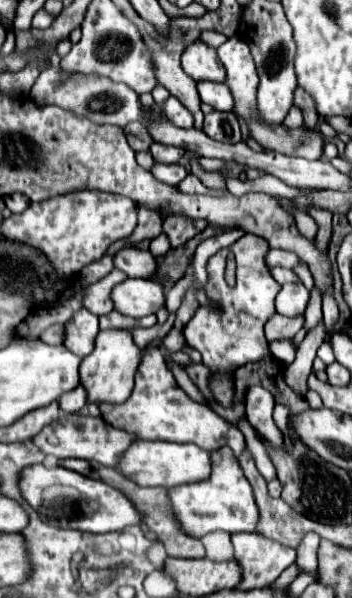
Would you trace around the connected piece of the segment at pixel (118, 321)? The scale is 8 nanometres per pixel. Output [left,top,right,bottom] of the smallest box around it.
[100,310,136,330]

